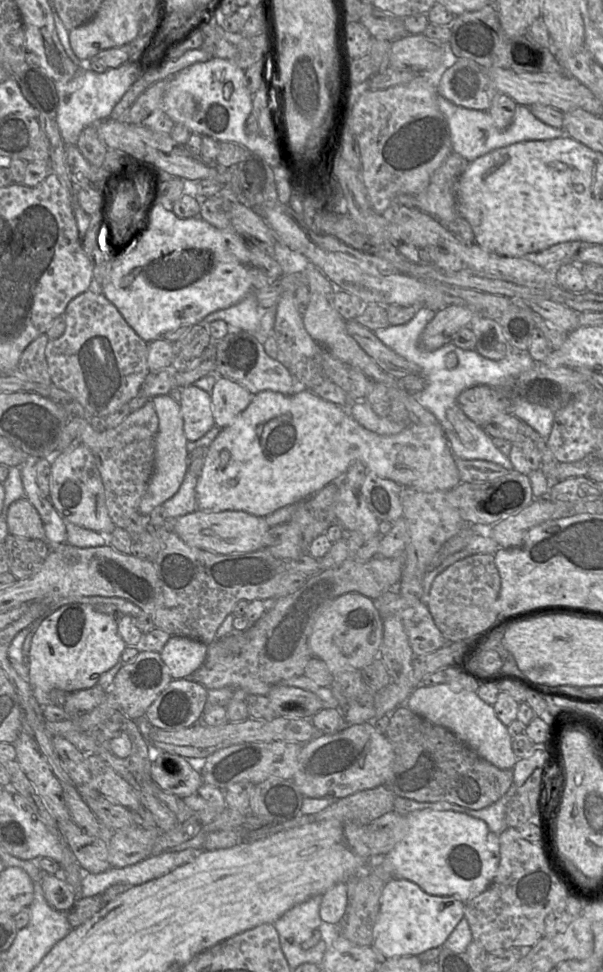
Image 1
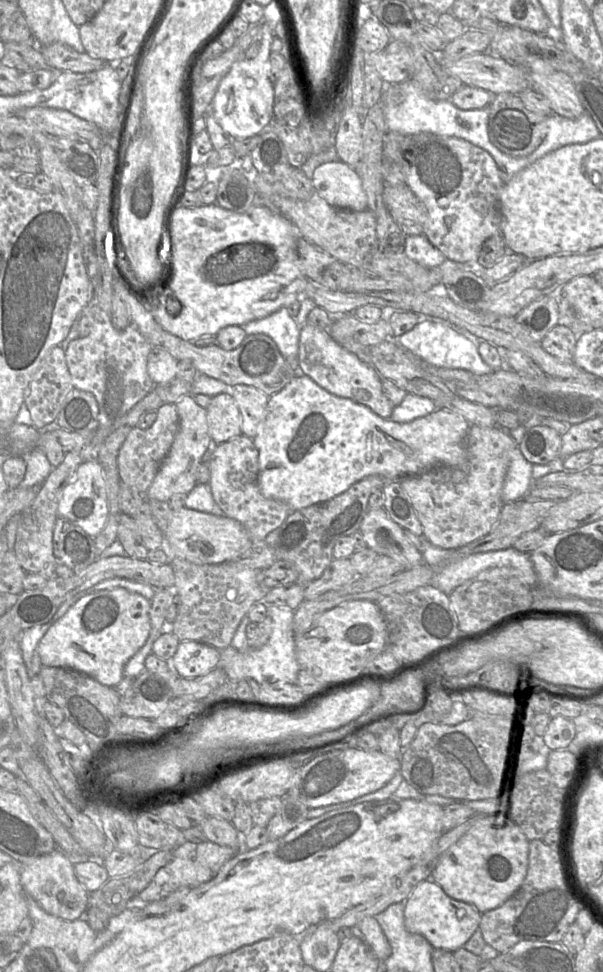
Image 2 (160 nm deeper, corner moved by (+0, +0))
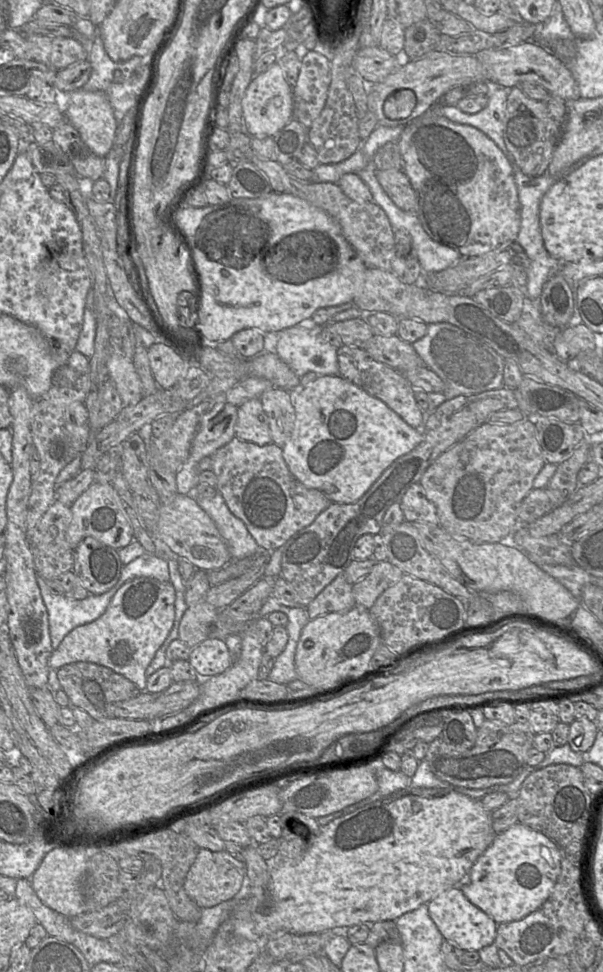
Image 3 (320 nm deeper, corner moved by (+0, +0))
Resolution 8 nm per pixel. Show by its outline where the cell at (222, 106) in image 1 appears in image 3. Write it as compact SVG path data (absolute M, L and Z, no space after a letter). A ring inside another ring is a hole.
M284 45L275 50L277 63L271 65L265 72L255 75L243 97L244 122L248 134L254 137L273 136L293 119L293 89L278 64L286 52Z

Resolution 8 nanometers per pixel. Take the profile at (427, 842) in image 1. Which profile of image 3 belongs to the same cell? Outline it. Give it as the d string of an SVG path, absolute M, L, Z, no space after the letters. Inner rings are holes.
M516 823L501 833L497 833L491 845L484 851L484 853L477 859L477 861L472 866L469 874L464 880L464 885L459 886L464 893L464 895L477 907L483 910L486 914L488 914L495 922L498 924L512 922L520 920L530 913L536 911L538 908L542 906L542 904L549 898L551 895L556 882L561 874L561 862L562 862L562 848L556 844L549 837L544 835L543 833L534 830L528 826L525 826L520 823Z

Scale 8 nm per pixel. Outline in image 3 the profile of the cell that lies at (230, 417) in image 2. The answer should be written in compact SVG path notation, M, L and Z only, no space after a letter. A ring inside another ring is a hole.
M259 399L238 406L235 438L257 445L272 443L267 416Z

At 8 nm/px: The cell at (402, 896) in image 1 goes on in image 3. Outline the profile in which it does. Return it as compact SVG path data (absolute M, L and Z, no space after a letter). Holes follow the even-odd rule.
M452 887L443 891L427 903L427 906L429 915L444 940L455 944L458 948L479 951L485 946L494 944L498 923L474 905L460 887Z

